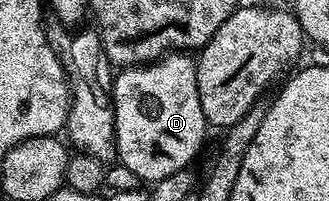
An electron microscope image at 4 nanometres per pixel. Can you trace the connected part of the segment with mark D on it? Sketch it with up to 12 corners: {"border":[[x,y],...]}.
{"border":[[171,52],[112,78],[119,163],[157,184],[206,138],[198,67]]}

